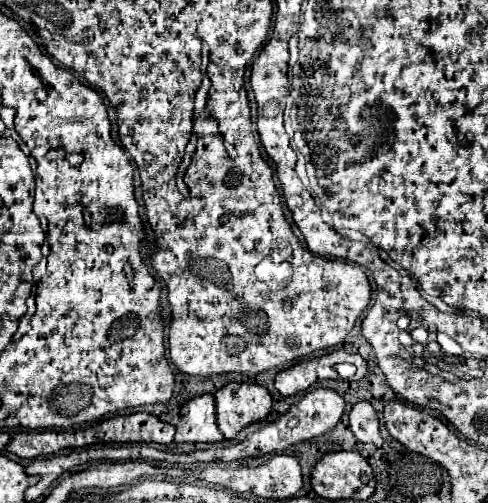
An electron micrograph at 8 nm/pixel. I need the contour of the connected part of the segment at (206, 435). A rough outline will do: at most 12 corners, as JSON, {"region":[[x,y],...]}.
{"region":[[212,394],[162,414],[176,442],[222,442]]}

